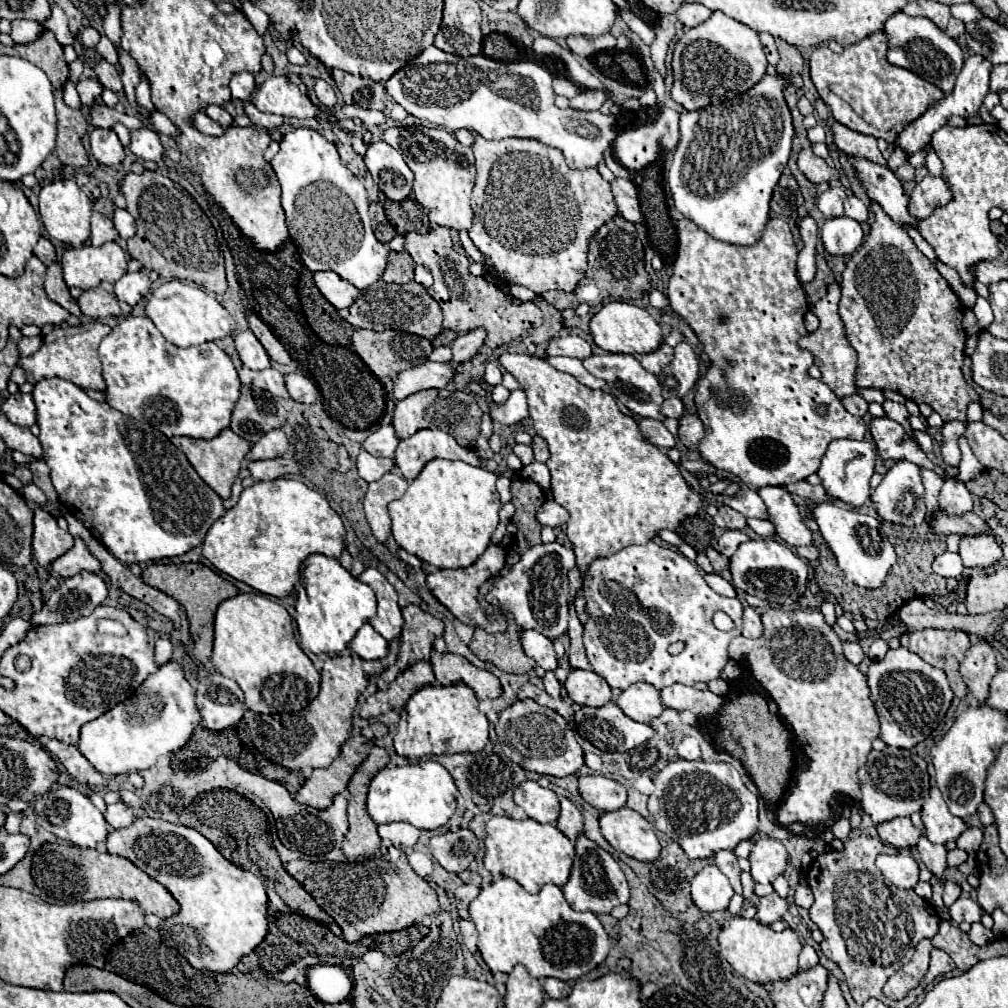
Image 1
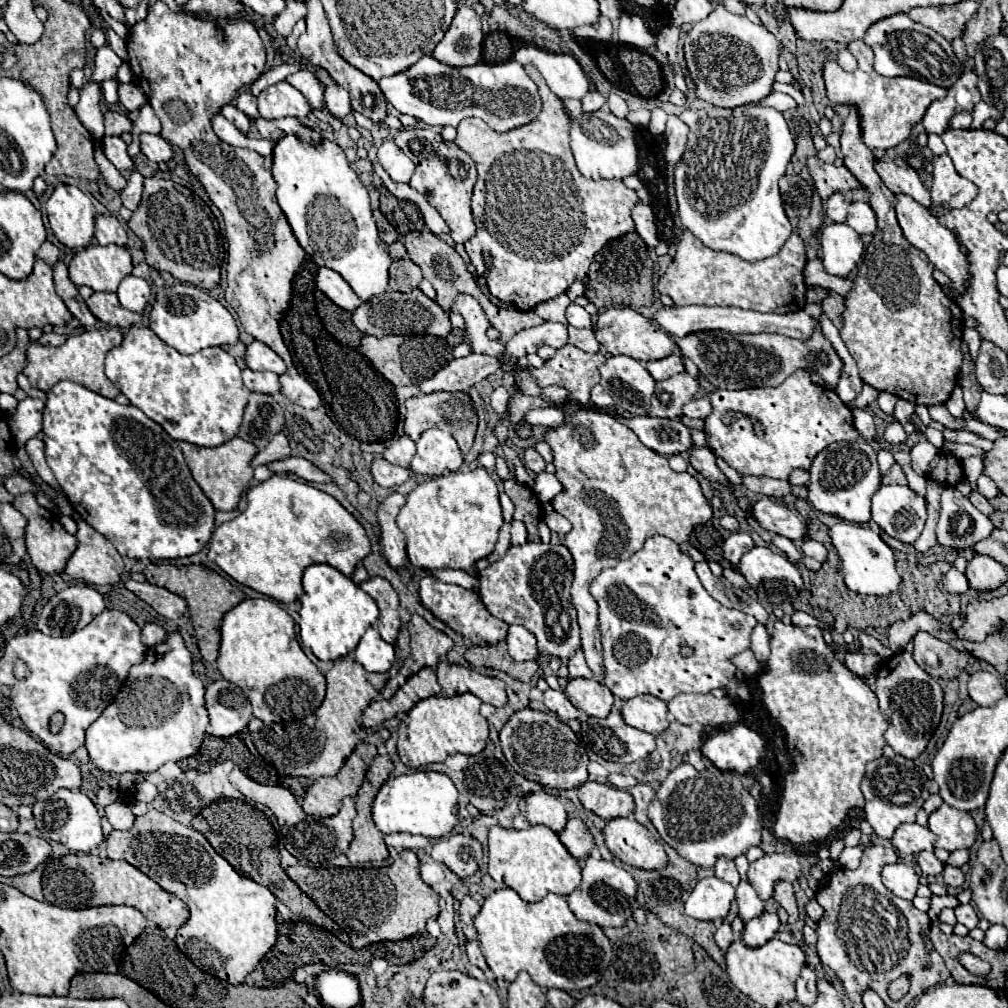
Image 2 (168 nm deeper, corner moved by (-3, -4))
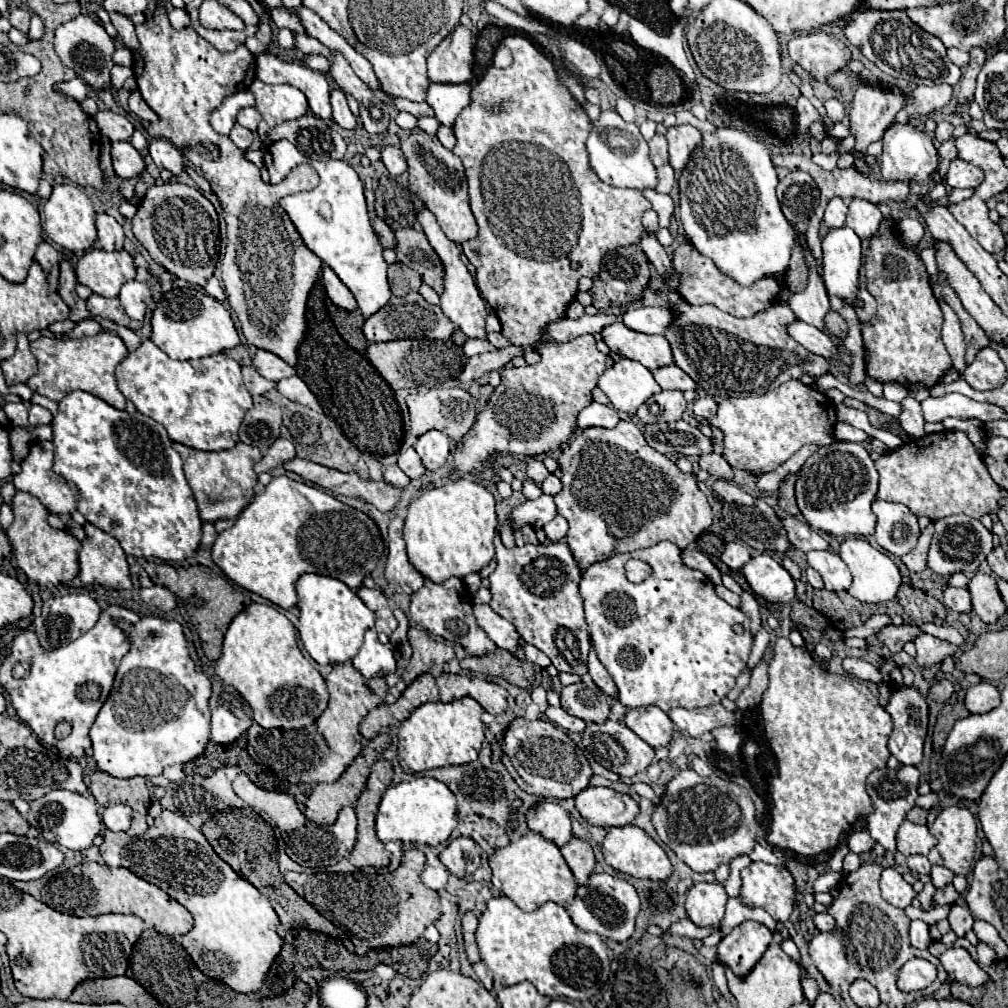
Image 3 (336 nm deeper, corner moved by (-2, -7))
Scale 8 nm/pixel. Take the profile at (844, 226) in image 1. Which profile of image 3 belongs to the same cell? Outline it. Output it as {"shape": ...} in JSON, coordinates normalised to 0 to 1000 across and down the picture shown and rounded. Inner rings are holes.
{"shape":[[[841,224],[825,226],[815,236],[817,250],[817,284],[823,292],[835,296],[839,302],[849,298],[851,268],[855,262],[853,236]]]}

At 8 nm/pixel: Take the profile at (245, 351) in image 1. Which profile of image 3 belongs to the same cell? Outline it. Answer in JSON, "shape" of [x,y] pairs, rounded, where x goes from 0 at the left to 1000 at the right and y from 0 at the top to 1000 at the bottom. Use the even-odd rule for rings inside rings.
{"shape":[[[254,347],[252,355],[250,355],[250,363],[256,367],[258,373],[262,373],[264,377],[270,377],[270,379],[292,373],[292,365],[266,347]]]}

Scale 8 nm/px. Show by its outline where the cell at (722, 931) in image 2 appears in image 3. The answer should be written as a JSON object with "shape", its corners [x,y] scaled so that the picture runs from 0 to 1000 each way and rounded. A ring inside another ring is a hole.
{"shape":[[[708,954],[708,958],[706,958],[706,970],[708,970],[708,976],[712,978],[712,982],[716,984],[716,988],[720,990],[720,992],[726,992],[724,988],[724,982],[722,982],[722,978],[720,978],[720,966],[718,966],[718,958],[716,958],[716,954]]]}

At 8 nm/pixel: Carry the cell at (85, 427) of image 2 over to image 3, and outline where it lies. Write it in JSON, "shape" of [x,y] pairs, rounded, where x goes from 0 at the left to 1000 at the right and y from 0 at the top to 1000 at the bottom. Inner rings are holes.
{"shape":[[[73,387],[58,399],[52,431],[52,466],[75,480],[77,508],[113,532],[125,552],[181,558],[194,550],[200,536],[200,516],[183,474],[179,450],[171,444],[163,423],[139,409],[127,411],[97,393]]]}

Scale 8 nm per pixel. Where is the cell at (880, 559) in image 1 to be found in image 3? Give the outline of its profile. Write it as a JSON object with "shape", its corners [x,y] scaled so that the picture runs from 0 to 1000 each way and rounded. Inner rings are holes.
{"shape":[[[841,532],[833,540],[833,554],[839,558],[839,562],[843,563],[845,571],[847,571],[845,581],[841,583],[841,587],[847,593],[851,593],[853,597],[881,597],[881,595],[885,595],[889,591],[889,587],[893,583],[891,562],[877,548],[865,544],[859,534]]]}

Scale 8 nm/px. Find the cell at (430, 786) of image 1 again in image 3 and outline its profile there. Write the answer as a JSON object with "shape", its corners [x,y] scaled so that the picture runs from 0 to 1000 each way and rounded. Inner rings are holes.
{"shape":[[[419,770],[411,772],[409,776],[397,776],[393,780],[387,780],[381,786],[373,808],[373,825],[379,835],[399,833],[435,839],[446,831],[452,817],[454,817],[452,790],[437,774]]]}

